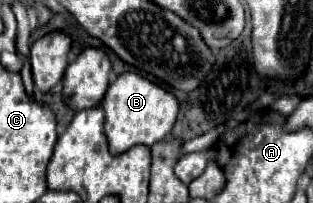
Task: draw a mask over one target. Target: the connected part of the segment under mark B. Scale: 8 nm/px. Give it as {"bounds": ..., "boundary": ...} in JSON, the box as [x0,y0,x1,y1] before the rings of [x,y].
{"bounds":[100,72,178,156],"boundary":[[[124,72],[122,76],[118,76],[106,90],[100,106],[104,108],[104,134],[112,156],[120,156],[138,144],[150,148],[156,142],[164,140],[172,130],[178,114],[178,100],[164,88],[144,80],[136,72]]]}

